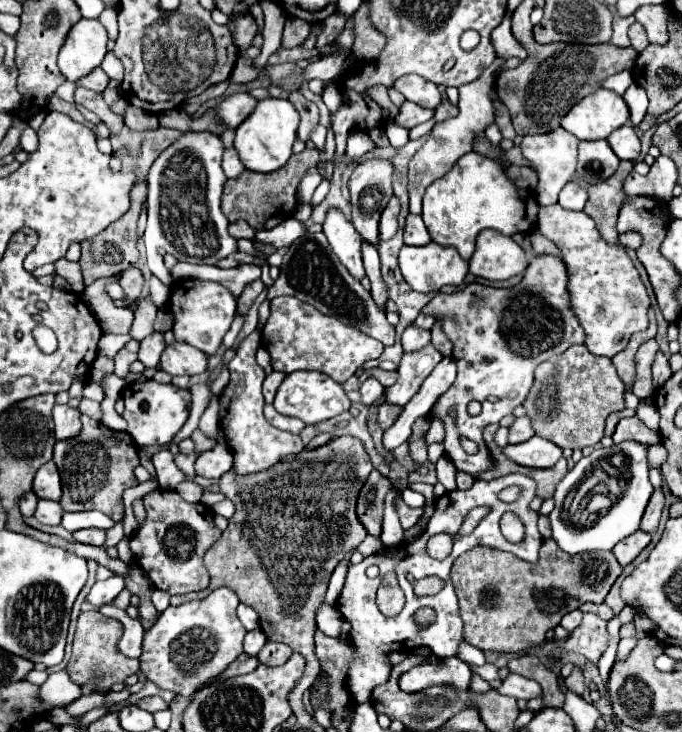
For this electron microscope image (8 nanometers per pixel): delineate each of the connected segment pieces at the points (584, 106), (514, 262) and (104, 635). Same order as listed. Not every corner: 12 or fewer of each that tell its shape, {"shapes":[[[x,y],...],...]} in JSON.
{"shapes":[[[597,89],[561,127],[581,141],[607,139],[629,121],[621,95]],[[477,235],[469,271],[489,281],[523,273],[525,251],[507,235]],[[99,611],[79,615],[67,663],[77,685],[107,693],[139,671],[121,655],[123,627]]]}

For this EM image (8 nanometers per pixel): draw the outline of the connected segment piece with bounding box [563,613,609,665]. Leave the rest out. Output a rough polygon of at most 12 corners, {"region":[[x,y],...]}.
{"region":[[583,613],[565,651],[585,655],[599,663],[609,645],[605,621]]}

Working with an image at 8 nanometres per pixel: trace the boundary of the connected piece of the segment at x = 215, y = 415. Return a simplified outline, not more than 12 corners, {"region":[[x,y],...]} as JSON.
{"region":[[213,395],[199,429],[209,437],[217,437],[219,397]]}

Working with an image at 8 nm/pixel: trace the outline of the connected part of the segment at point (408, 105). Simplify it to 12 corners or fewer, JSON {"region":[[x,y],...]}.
{"region":[[405,101],[395,123],[411,129],[431,117],[431,109]]}

